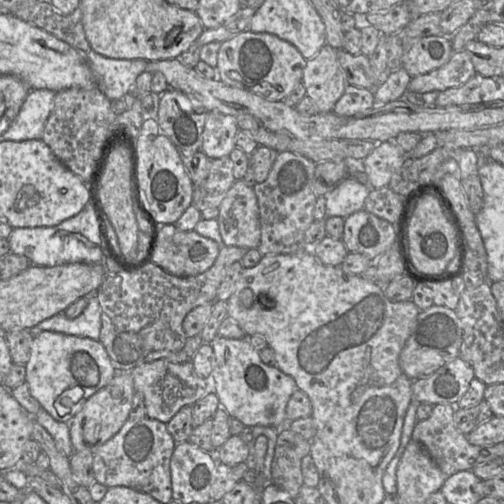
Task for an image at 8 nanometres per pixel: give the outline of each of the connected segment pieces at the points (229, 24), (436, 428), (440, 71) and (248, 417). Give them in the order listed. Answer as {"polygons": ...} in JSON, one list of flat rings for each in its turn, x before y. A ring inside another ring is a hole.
{"polygons":[[[242,7,223,25,214,29,205,29,196,40,199,46,212,42,225,42,232,39,241,32,247,31,251,19,259,7]],[[436,404,433,406,429,418,415,423,411,439,420,443,434,463,447,476,451,476,459,471,472,469,481,463,494,460,489,454,488,447,472,445,466,435,461,433,454,423,455,406,450,404]],[[465,50,454,52,449,61,426,74,411,77,407,91,424,94,444,91,465,84,476,74,471,57]],[[216,336,210,345,214,352,214,367,206,378,210,391,215,392,221,405,230,417,238,419,245,426,271,426,279,429,288,422,287,403,296,389,295,380,275,366,265,364,259,351,250,344,250,336,230,339]]]}

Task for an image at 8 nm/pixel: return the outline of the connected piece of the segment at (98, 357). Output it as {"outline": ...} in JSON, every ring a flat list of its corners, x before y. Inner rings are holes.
{"outline":[[43,331,34,336,25,368,25,380,31,395,55,420,67,423,71,422,86,400,105,387,116,374,116,369,99,340,52,331],[64,397,75,403,72,409,62,405]]}

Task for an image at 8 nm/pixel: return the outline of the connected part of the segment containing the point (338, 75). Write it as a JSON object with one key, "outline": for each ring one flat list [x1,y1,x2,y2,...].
{"outline":[[326,43,313,58,307,60,302,84,318,113,332,112,345,90,345,77,338,63,337,50]]}

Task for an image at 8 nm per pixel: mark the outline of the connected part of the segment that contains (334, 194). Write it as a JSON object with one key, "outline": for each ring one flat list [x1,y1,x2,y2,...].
{"outline":[[346,176,330,192,325,194,327,217,346,218,354,212,364,209,364,202,370,189,351,176]]}

